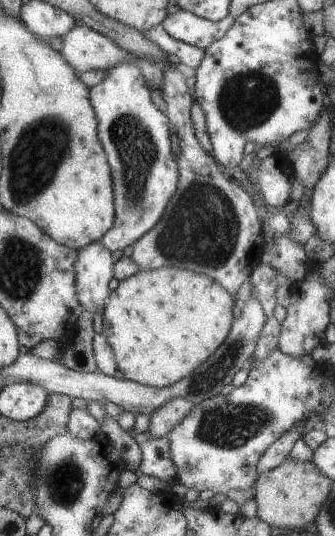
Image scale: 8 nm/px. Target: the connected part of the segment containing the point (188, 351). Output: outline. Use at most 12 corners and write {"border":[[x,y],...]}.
{"border":[[139,270],[110,291],[102,334],[125,380],[163,388],[231,331],[205,274]]}

